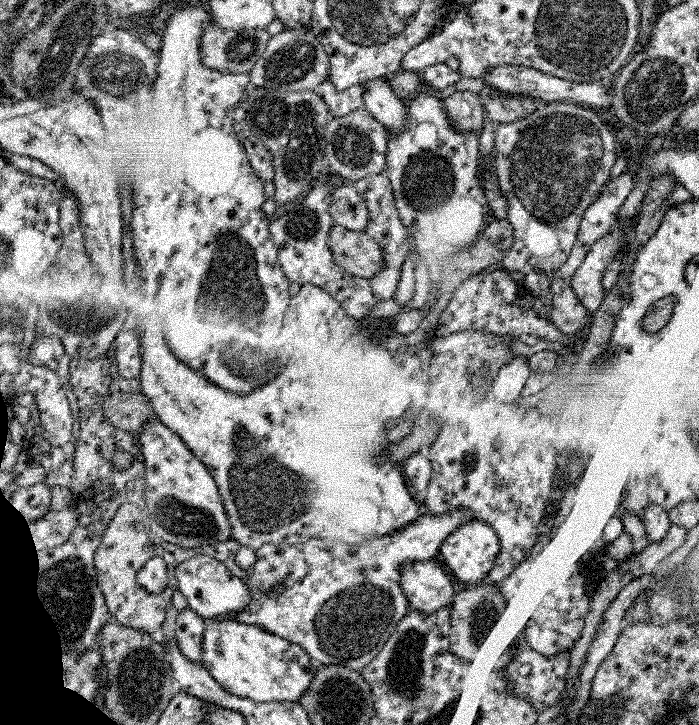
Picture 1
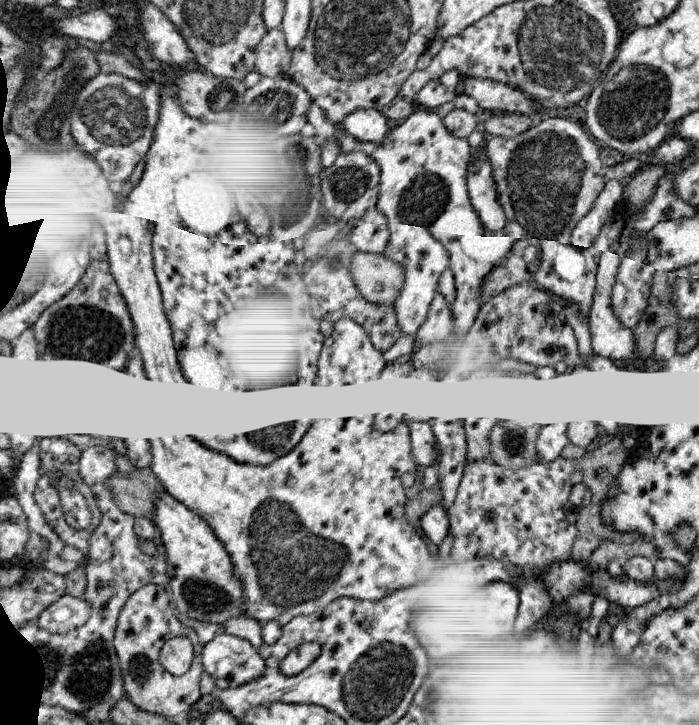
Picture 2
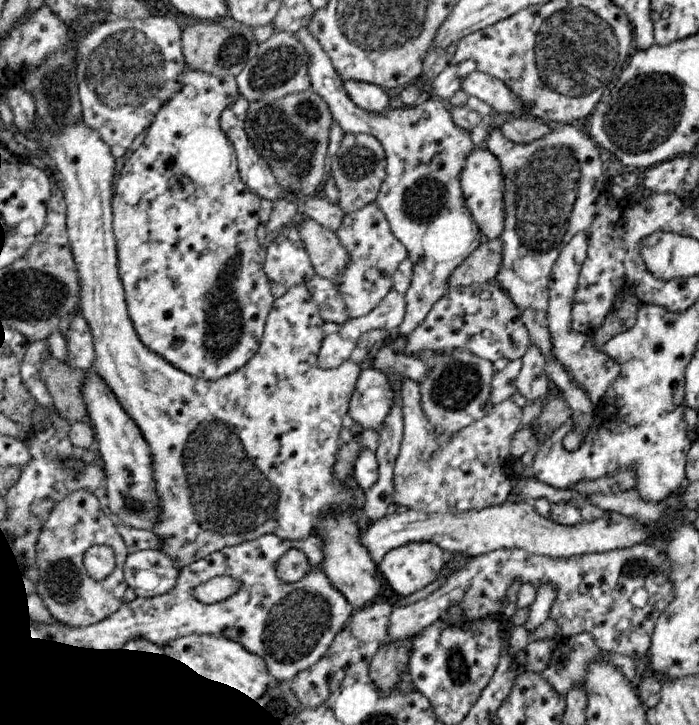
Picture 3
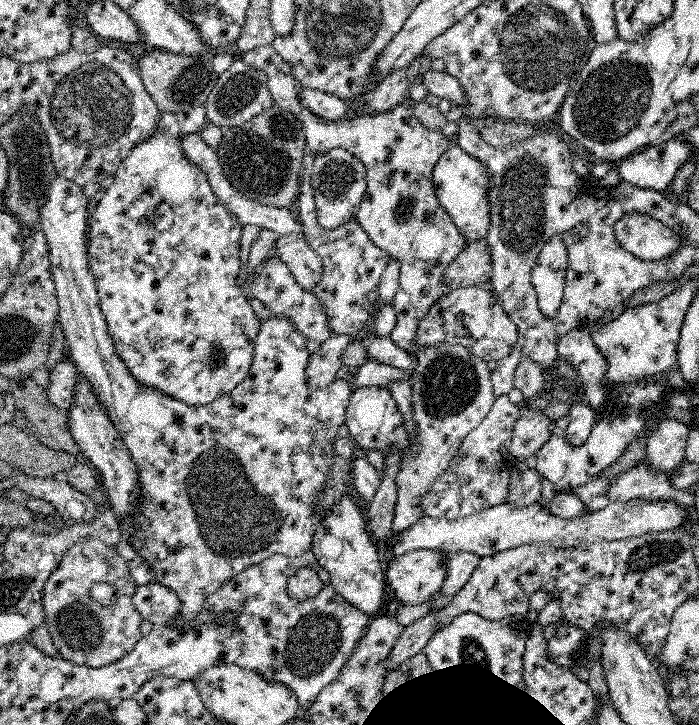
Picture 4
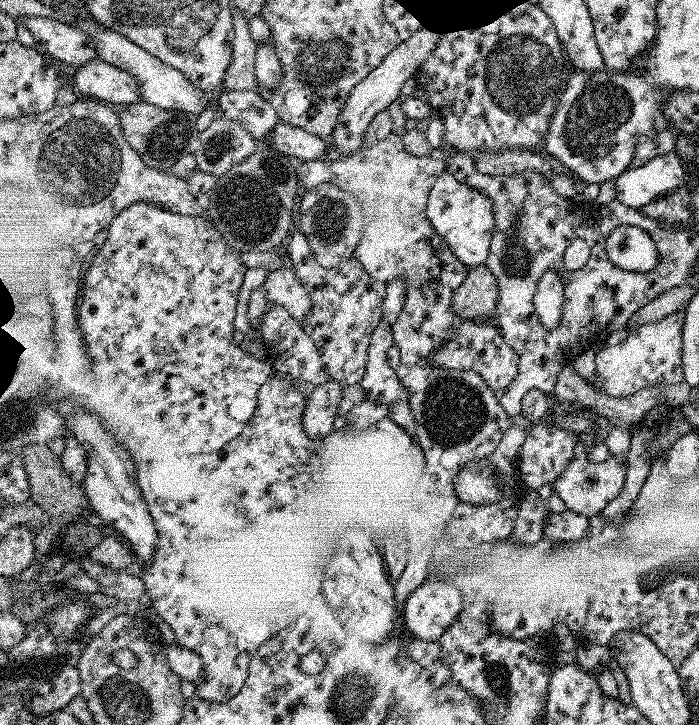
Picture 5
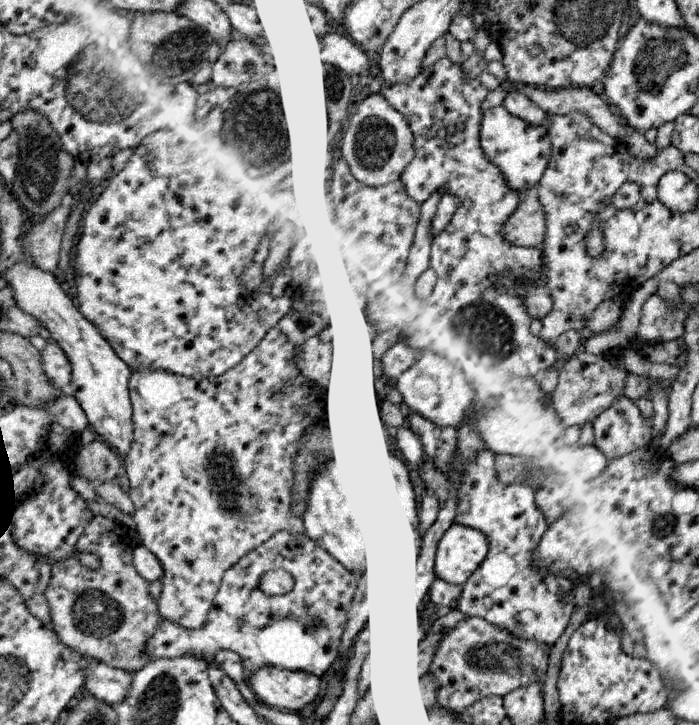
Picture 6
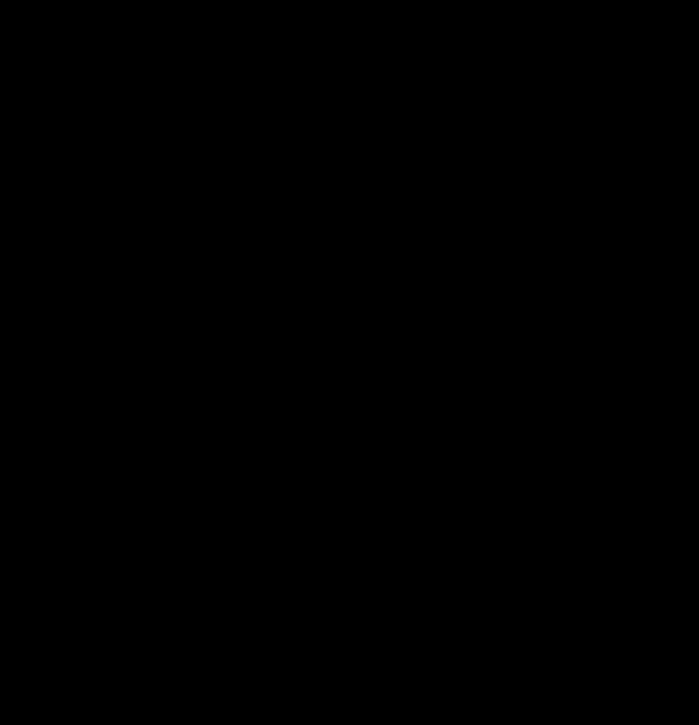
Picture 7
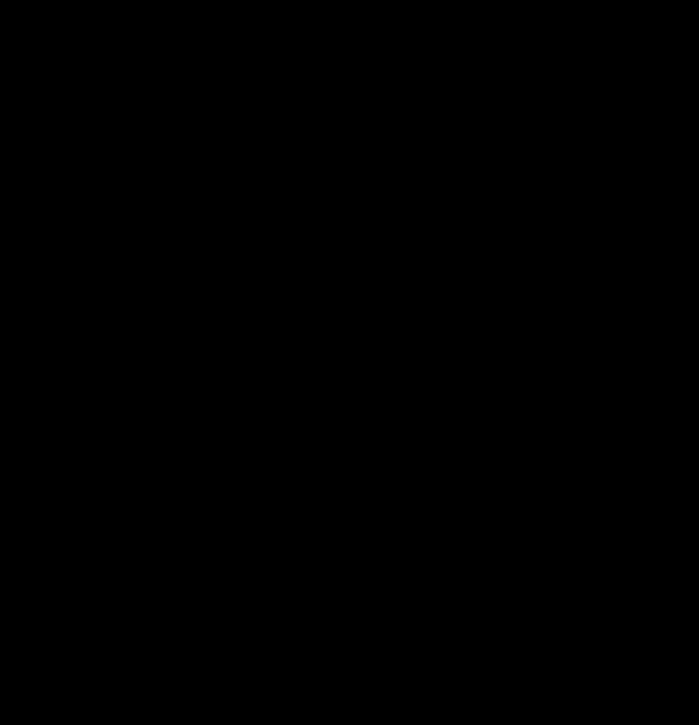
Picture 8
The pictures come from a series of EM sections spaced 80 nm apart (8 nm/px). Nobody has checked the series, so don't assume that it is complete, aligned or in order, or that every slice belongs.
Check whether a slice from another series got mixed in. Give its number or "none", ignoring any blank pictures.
none

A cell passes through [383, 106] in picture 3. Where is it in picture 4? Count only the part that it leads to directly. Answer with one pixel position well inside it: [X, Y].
[329, 108]

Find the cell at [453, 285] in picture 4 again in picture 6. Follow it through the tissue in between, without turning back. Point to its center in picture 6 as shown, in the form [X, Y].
[525, 228]

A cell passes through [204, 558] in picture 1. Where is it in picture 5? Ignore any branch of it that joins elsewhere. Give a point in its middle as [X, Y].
[186, 666]

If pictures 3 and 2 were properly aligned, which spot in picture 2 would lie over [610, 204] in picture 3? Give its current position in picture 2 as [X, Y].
[611, 194]

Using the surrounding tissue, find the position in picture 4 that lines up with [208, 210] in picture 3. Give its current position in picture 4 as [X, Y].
[187, 238]

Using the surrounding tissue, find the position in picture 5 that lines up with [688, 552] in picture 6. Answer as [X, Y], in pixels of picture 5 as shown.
[675, 603]

